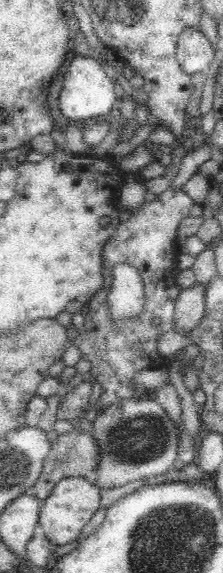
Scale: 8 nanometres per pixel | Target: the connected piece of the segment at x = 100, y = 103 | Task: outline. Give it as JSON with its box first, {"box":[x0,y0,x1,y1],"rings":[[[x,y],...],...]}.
{"box":[58,55,116,123],"rings":[[[76,55],[68,64],[65,73],[62,92],[60,94],[58,107],[66,120],[70,123],[82,123],[93,118],[103,116],[116,116],[116,92],[114,84],[105,74],[105,67],[96,58],[82,58]]]}

